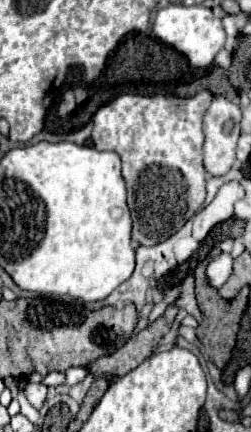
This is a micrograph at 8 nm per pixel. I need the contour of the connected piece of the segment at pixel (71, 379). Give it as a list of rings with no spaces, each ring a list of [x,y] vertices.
[[[71,367],[65,371],[65,385],[75,385],[79,381],[83,381],[87,375],[85,367]]]

